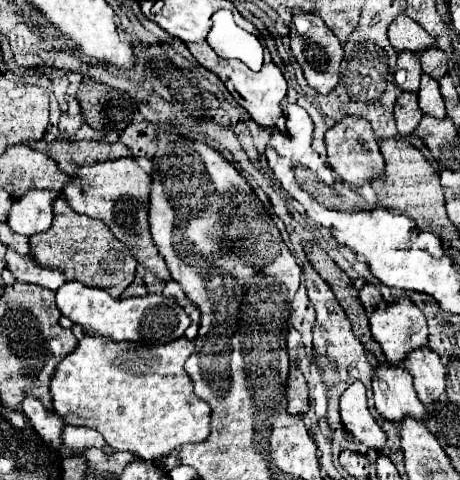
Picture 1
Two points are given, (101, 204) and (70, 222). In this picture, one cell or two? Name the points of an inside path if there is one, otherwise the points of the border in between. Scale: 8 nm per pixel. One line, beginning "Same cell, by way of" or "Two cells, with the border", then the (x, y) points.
Two cells, with the border (62, 195), (76, 213), (103, 221), (116, 236), (116, 239), (119, 239), (120, 243), (123, 243), (131, 251), (131, 254), (139, 264)

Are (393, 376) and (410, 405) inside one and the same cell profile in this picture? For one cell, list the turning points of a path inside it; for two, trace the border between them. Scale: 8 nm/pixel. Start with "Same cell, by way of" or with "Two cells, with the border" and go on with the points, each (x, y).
Same cell, by way of (405, 391)

